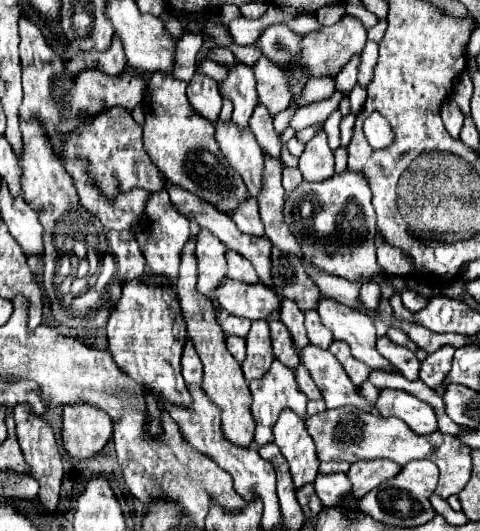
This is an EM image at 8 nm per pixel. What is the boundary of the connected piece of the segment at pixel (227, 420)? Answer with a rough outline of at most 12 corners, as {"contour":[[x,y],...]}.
{"contour":[[194,238],[182,250],[176,294],[202,360],[202,390],[222,434],[254,442],[250,388],[228,352],[212,300],[196,292]]}

